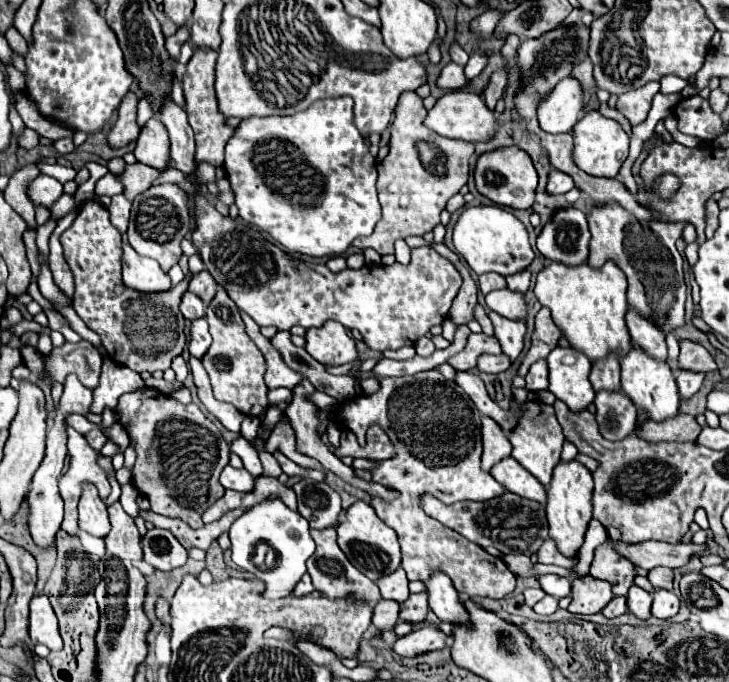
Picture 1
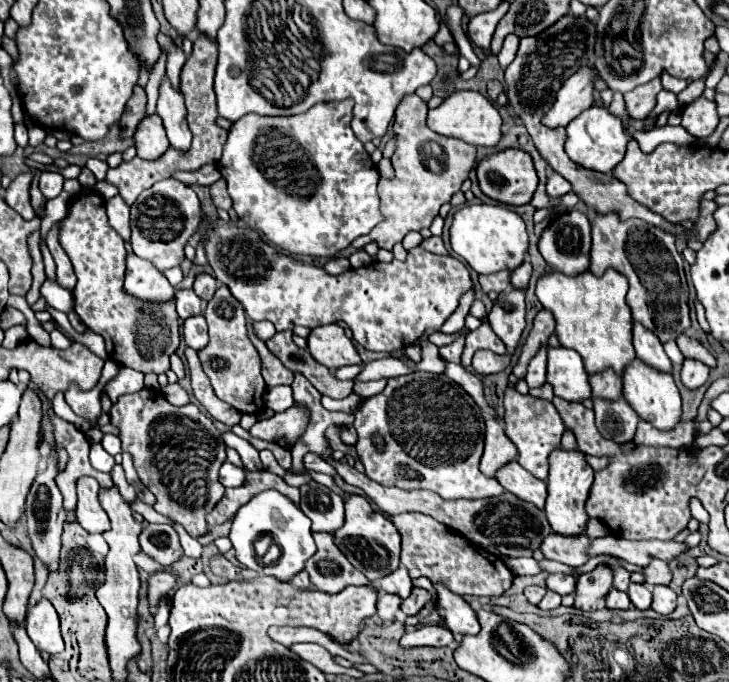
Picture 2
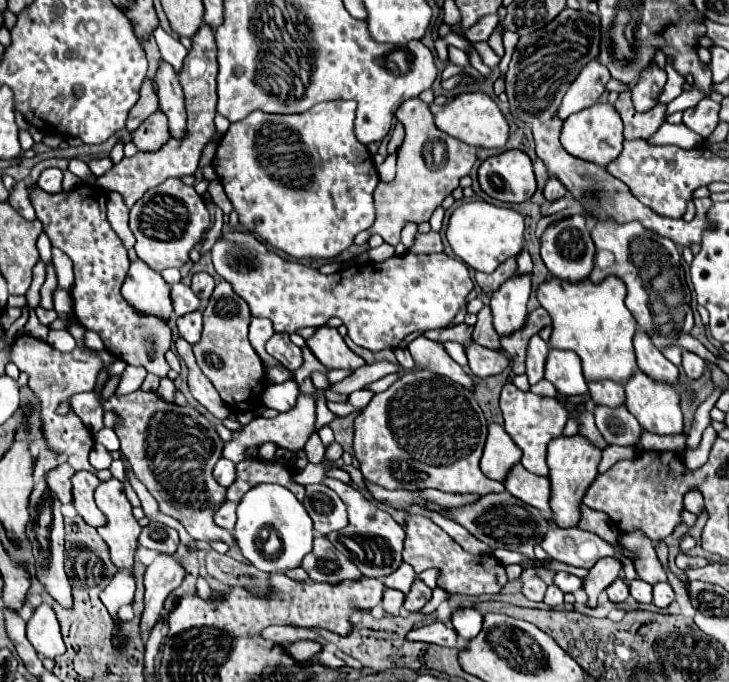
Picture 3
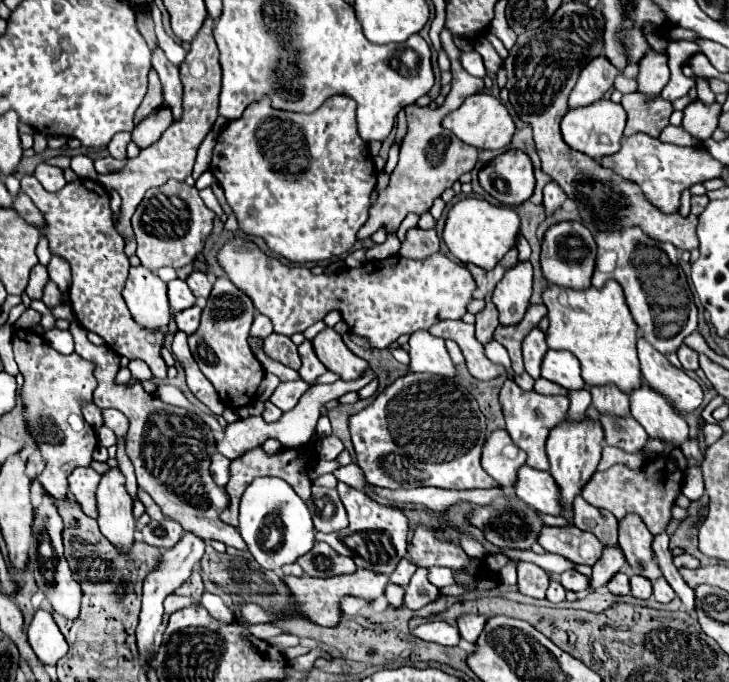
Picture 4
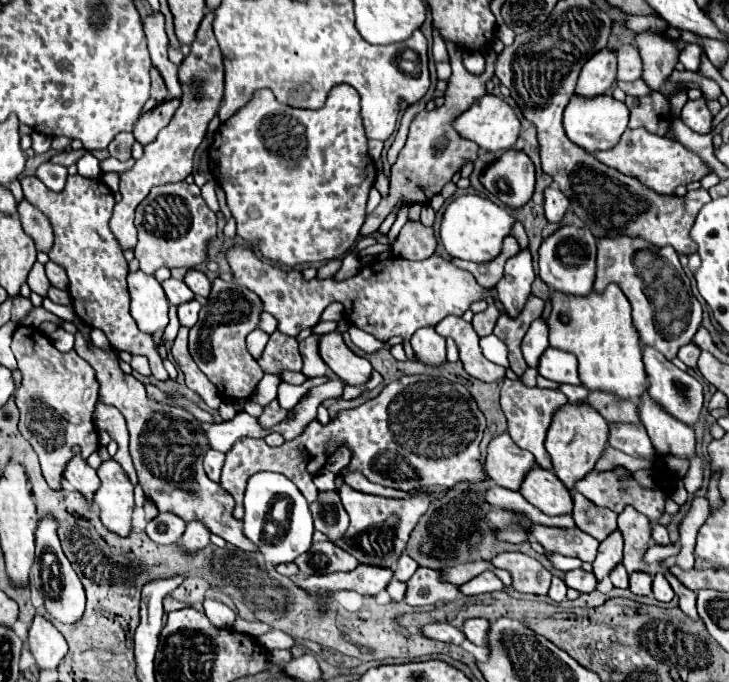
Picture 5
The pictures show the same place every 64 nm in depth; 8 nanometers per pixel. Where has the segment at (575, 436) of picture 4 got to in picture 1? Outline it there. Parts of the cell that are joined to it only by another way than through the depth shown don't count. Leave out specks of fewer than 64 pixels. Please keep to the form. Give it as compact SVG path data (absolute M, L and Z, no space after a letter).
M560 462L556 472L552 474L552 482L548 488L546 516L550 524L550 538L556 542L556 548L566 558L574 558L584 542L584 534L588 522L592 520L592 474L580 462Z

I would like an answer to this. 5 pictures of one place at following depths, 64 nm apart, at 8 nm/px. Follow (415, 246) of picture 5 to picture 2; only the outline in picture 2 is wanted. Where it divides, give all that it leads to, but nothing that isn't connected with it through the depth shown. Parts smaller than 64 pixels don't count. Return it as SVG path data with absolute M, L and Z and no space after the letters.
M432 236L432 238L424 240L424 242L422 242L422 248L426 248L428 252L434 252L434 254L444 254L444 256L450 254L450 252L444 248L442 238L438 238L438 236Z

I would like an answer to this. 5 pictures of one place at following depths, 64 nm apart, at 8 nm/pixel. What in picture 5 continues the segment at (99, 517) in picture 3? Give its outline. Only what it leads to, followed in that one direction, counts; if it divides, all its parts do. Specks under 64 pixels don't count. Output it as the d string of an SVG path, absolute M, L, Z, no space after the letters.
M74 458L72 462L68 462L68 470L64 472L64 478L68 480L72 490L80 492L88 502L92 502L92 496L100 486L100 478L96 470L88 466L88 462L84 462L82 458Z

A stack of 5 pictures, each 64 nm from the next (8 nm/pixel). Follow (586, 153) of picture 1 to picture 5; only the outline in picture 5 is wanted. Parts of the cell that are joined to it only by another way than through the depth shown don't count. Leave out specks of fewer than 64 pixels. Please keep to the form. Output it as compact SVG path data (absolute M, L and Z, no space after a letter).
M572 96L570 104L564 110L564 132L570 142L594 154L598 150L610 150L618 144L620 136L628 126L628 108L624 102L614 100L612 96L596 98L576 98Z

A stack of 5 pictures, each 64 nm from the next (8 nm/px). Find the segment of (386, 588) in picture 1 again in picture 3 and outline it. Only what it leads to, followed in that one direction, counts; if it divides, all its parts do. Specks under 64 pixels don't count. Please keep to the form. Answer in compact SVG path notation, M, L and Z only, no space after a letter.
M402 564L396 572L392 572L390 576L386 576L382 582L384 582L386 588L394 588L394 590L400 590L402 594L408 594L414 578L416 578L414 570L408 564Z

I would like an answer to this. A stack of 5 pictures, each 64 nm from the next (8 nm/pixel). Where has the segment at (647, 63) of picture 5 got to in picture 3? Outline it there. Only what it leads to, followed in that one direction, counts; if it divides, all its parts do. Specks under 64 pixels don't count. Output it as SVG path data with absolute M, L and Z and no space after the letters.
M652 64L640 78L640 82L630 90L632 104L636 112L648 112L658 104L658 96L666 84L666 72Z

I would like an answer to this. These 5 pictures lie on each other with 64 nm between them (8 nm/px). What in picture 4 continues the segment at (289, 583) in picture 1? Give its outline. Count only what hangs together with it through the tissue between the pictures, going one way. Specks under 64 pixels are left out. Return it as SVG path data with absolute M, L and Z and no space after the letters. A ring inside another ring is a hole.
M256 478L256 482L252 482L246 488L246 492L242 494L242 500L240 500L240 524L238 524L238 532L240 532L242 540L246 542L248 552L252 554L252 558L264 570L274 570L274 572L280 570L284 564L294 564L300 556L310 552L312 546L314 546L312 514L306 508L304 500L292 490L292 486L288 486L280 478ZM268 520L274 520L274 526L282 534L280 544L272 552L262 550L262 546L258 542L260 540L260 532L264 530Z

